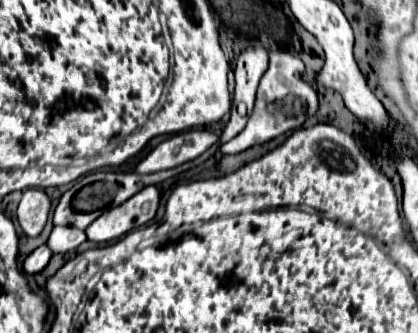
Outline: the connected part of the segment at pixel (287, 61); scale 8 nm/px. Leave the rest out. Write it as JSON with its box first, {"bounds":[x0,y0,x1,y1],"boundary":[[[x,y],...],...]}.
{"bounds":[219,50,317,154],"boundary":[[[271,50],[269,52],[269,68],[263,74],[255,98],[253,112],[249,116],[249,122],[245,128],[229,142],[219,146],[221,154],[239,154],[255,144],[263,144],[267,140],[277,138],[279,134],[285,134],[289,130],[297,130],[305,124],[309,116],[317,112],[317,92],[313,90],[311,82],[305,76],[305,66],[303,62],[289,54],[287,50]]]}

